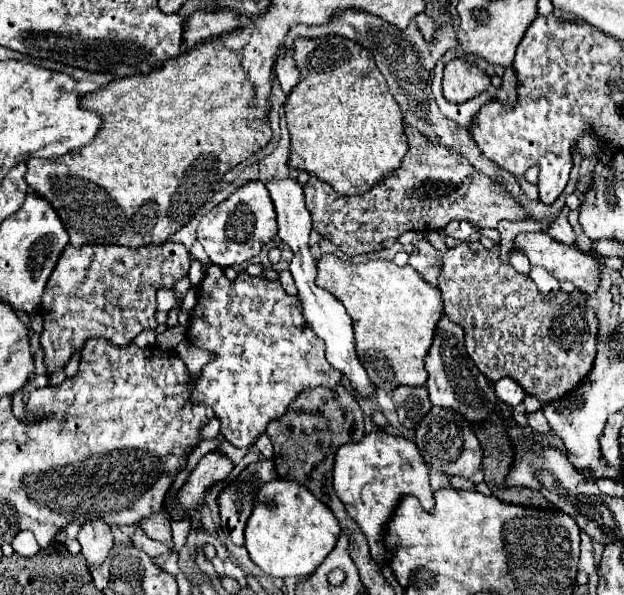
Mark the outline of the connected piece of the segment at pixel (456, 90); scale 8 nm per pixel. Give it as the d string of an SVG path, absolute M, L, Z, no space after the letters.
M453 59L445 65L443 97L449 103L465 103L489 87L489 77L473 63Z

